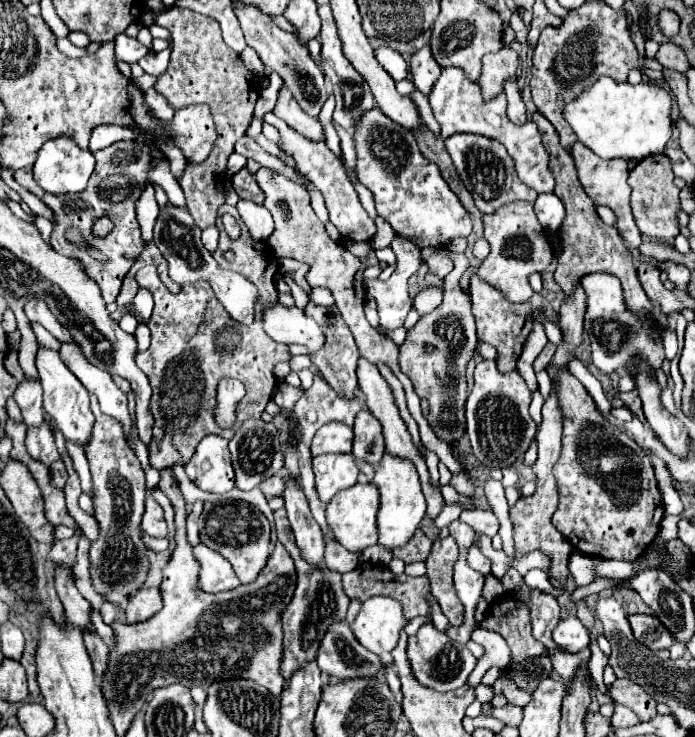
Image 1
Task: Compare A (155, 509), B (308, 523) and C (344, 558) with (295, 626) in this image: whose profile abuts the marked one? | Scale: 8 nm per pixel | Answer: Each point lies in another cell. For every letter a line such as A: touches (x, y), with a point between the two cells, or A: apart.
A: apart
B: touches (296, 545)
C: touches (332, 570)

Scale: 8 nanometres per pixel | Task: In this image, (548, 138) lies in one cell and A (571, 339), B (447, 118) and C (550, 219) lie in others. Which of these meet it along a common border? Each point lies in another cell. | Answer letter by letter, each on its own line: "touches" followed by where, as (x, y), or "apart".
A: touches (574, 287)
B: touches (547, 154)
C: touches (564, 208)

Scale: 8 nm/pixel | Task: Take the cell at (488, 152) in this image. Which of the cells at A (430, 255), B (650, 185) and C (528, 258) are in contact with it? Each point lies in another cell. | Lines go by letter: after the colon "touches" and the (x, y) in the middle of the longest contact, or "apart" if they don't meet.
A: apart
B: apart
C: touches (508, 203)

